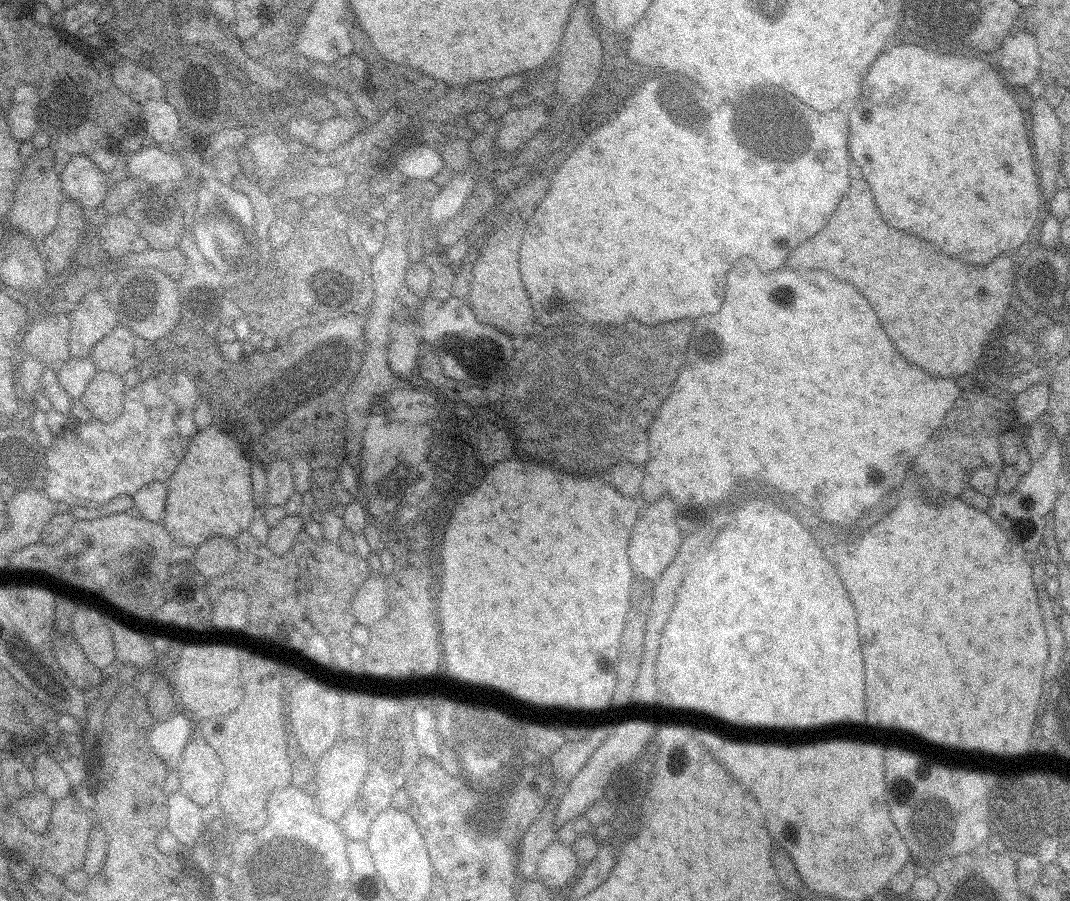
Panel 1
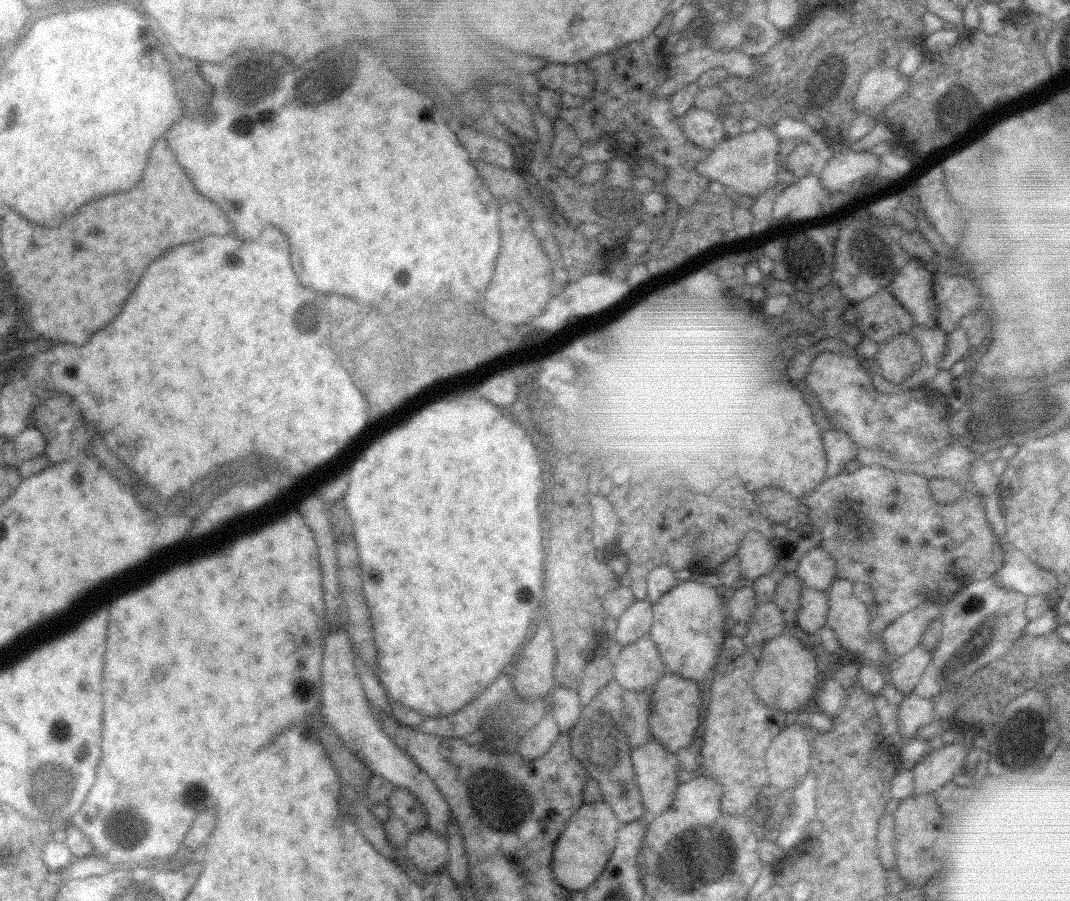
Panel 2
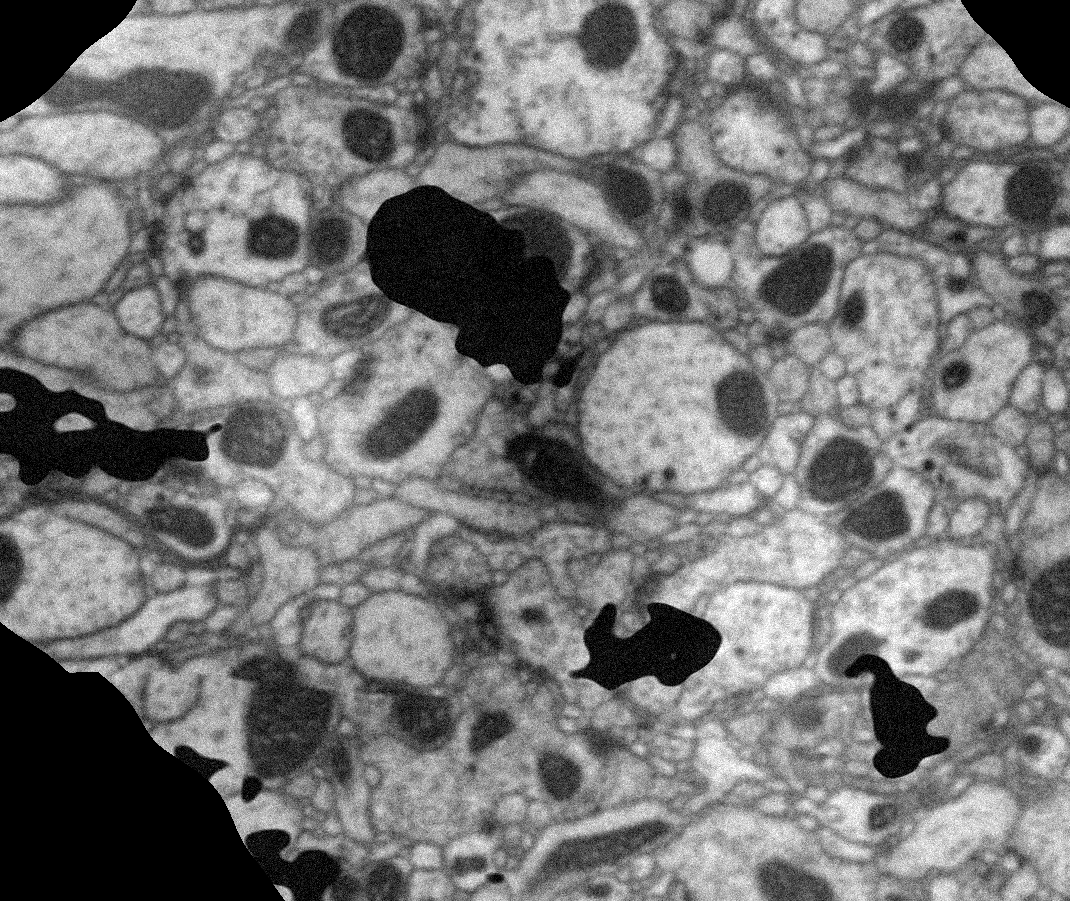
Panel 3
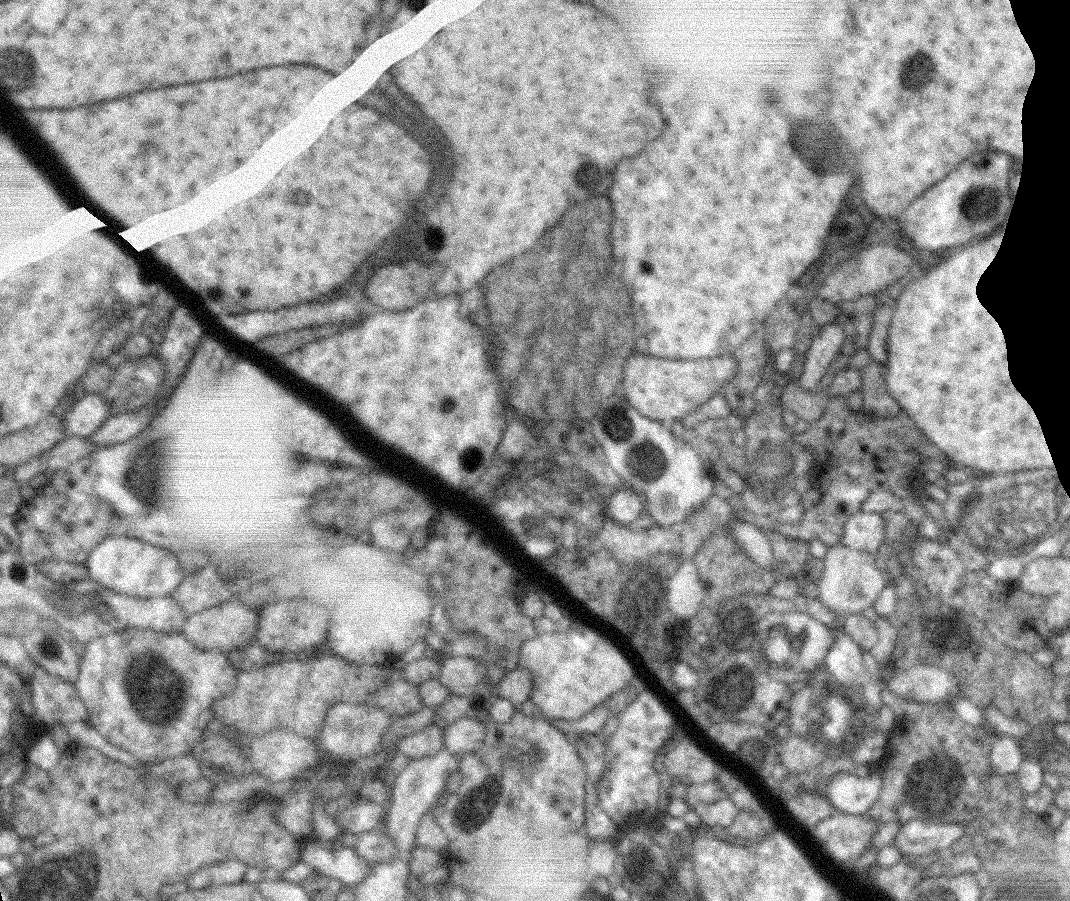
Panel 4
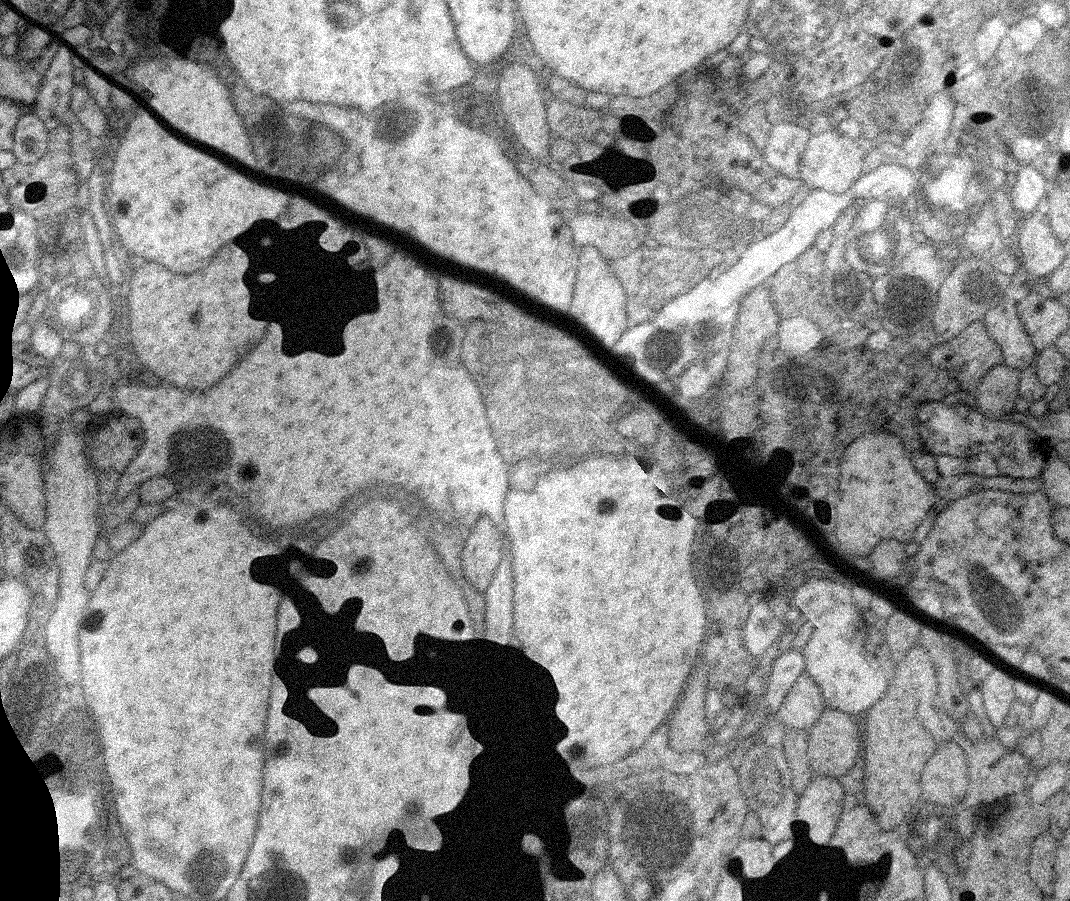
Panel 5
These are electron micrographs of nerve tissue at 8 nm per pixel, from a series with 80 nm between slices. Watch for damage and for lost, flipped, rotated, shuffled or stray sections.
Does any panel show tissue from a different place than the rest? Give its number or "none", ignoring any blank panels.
3

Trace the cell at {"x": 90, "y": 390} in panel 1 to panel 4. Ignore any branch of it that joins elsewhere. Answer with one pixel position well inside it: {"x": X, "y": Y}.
{"x": 693, "y": 766}

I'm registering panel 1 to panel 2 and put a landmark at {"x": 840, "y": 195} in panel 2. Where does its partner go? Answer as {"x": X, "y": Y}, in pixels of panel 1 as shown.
{"x": 182, "y": 203}

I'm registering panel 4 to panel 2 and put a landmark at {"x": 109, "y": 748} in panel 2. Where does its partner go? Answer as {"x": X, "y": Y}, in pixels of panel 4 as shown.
{"x": 69, "y": 116}

